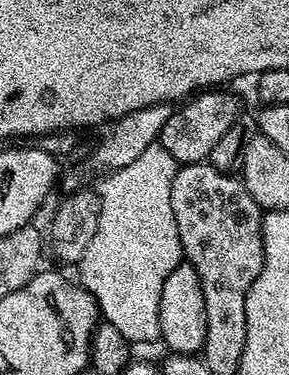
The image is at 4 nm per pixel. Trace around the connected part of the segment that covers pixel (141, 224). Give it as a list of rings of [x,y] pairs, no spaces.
[[[158,143],[150,145],[133,163],[106,174],[97,185],[99,195],[99,222],[93,240],[77,266],[83,288],[95,296],[102,320],[117,327],[121,335],[132,343],[160,340],[159,308],[161,287],[165,279],[184,260],[181,239],[177,235],[177,219],[173,219],[173,203],[169,203],[169,191],[175,178],[177,162],[165,147]]]

